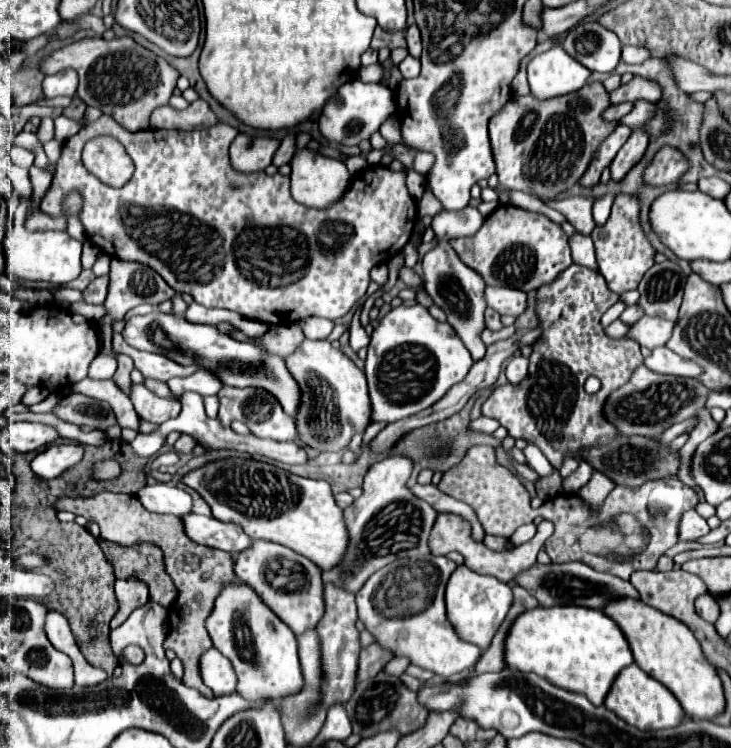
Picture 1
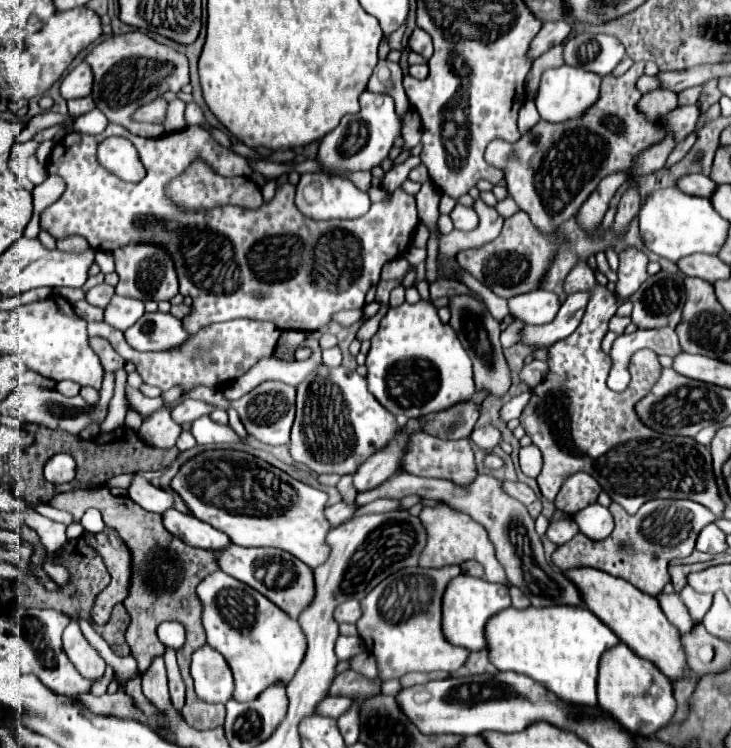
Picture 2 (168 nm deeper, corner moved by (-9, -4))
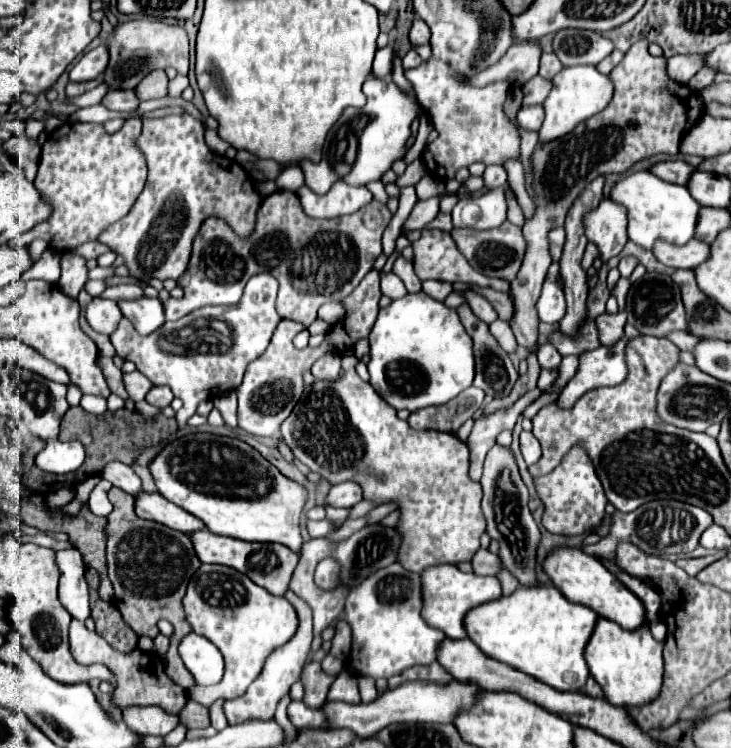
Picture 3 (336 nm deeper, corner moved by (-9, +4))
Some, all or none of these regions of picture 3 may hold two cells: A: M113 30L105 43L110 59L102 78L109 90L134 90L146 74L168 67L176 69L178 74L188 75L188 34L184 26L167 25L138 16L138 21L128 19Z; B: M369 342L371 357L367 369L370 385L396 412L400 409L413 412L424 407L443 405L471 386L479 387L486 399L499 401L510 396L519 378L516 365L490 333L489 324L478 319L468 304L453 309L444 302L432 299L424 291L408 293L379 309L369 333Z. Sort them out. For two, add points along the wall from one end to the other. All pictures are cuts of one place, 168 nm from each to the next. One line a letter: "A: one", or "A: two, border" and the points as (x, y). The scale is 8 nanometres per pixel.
A: one
B: two, border (455, 309), (463, 329), (472, 340), (474, 358), (473, 385)

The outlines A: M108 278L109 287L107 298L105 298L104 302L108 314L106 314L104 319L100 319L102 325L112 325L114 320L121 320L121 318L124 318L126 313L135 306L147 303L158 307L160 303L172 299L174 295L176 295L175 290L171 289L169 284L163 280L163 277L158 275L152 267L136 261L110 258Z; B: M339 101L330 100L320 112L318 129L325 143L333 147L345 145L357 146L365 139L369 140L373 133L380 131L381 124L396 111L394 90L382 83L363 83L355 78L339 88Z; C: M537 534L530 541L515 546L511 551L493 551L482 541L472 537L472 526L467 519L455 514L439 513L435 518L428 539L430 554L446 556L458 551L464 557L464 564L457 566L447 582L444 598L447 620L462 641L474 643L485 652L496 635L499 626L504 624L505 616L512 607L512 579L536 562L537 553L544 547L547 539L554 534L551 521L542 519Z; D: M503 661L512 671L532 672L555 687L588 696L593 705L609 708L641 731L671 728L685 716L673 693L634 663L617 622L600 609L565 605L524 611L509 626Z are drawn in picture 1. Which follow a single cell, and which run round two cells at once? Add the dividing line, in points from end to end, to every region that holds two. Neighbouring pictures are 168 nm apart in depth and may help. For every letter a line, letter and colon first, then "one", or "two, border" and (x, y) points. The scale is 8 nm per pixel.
A: one
B: one
C: two, border (464, 564), (474, 572), (496, 576), (510, 584)
D: two, border (633, 663), (631, 662), (613, 679), (604, 697), (603, 705)

